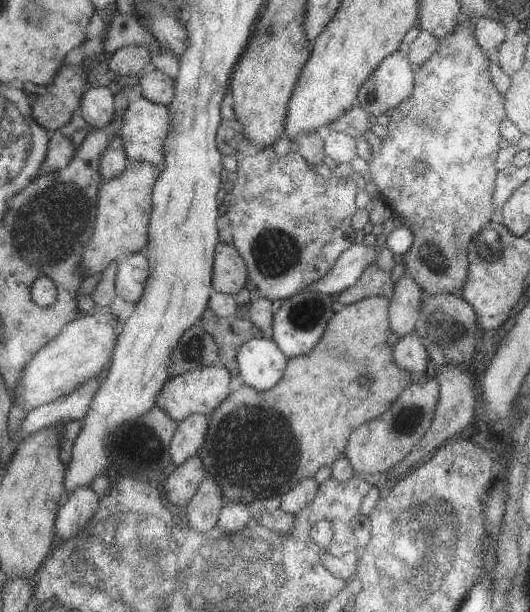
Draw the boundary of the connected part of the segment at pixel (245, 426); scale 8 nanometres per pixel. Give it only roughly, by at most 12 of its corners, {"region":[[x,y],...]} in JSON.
{"region":[[386,298],[332,314],[202,450],[222,504],[284,498],[344,456],[410,376]]}

